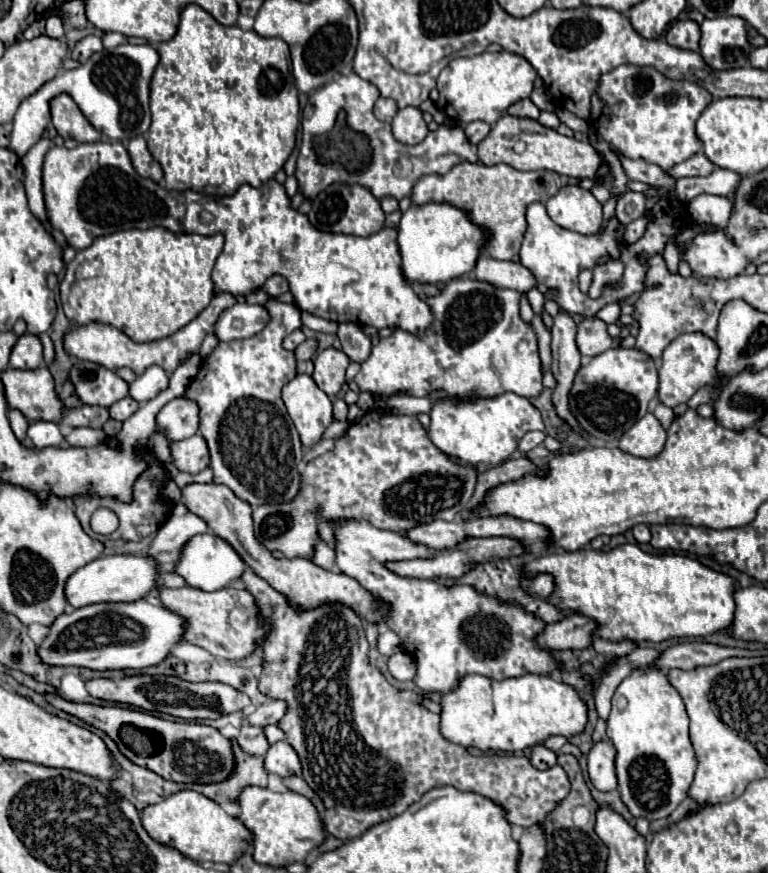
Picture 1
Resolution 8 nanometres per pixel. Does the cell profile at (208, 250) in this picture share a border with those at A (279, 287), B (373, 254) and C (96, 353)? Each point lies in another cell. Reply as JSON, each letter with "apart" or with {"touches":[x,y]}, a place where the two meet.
{"A":"apart","B":{"touches":[174,232]},"C":{"touches":[148,341]}}

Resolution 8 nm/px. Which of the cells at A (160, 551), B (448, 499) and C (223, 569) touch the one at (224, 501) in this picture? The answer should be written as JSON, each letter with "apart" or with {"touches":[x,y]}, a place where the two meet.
{"A":{"touches":[195,514]},"B":{"touches":[255,534]},"C":{"touches":[231,545]}}

